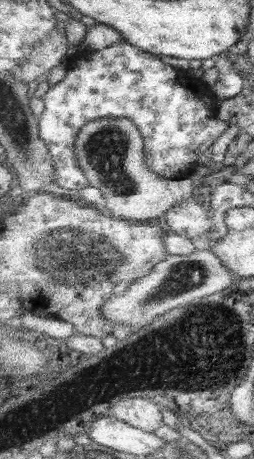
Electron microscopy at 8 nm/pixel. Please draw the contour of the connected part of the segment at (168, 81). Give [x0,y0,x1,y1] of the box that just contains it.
[40,40,229,191]

